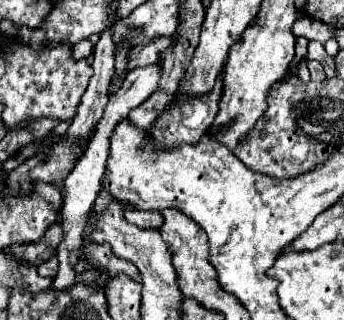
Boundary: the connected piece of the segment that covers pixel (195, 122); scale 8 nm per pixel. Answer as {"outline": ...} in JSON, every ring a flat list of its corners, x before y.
{"outline":[[222,76,218,86,206,98,194,98,194,102,182,102,182,106,170,106,162,118,152,126,154,146,160,150,172,150,180,144,198,144,218,114,218,102,222,96]]}

